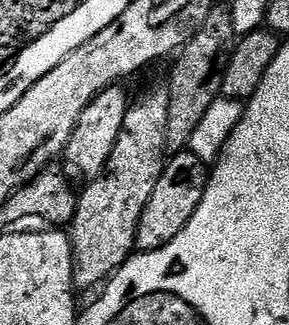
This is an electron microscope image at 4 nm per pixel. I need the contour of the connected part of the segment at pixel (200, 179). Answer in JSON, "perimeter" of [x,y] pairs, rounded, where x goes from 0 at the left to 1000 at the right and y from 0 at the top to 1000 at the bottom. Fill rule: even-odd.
{"perimeter":[[[633,465],[581,483],[564,535],[536,572],[536,597],[522,597],[522,622],[509,622],[509,646],[474,711],[474,775],[519,775],[578,757],[661,683],[675,646],[689,646],[689,622],[702,622],[702,597],[723,569],[727,520],[661,465]]]}

